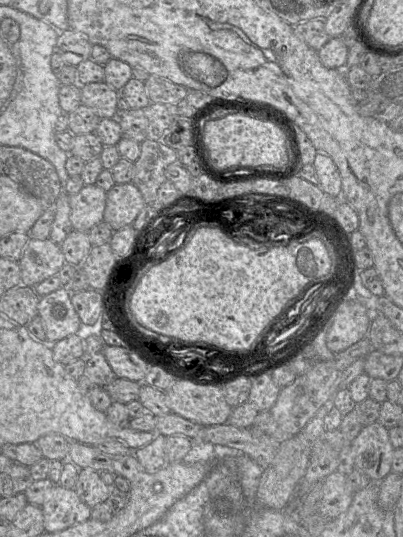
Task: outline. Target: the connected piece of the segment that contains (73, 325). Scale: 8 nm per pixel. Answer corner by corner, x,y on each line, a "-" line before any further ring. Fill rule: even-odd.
61,287
39,300
38,314
44,324
47,344
51,345
86,331
73,307
71,294
67,287

